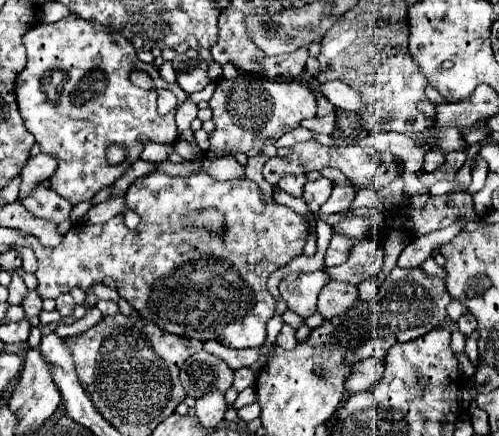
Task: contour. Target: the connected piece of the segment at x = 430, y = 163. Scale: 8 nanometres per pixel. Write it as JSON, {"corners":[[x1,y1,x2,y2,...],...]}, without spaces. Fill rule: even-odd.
{"corners":[[430,150,424,158,424,170,428,170,428,172,438,170,442,164,444,164,444,152,440,152,440,150]]}

